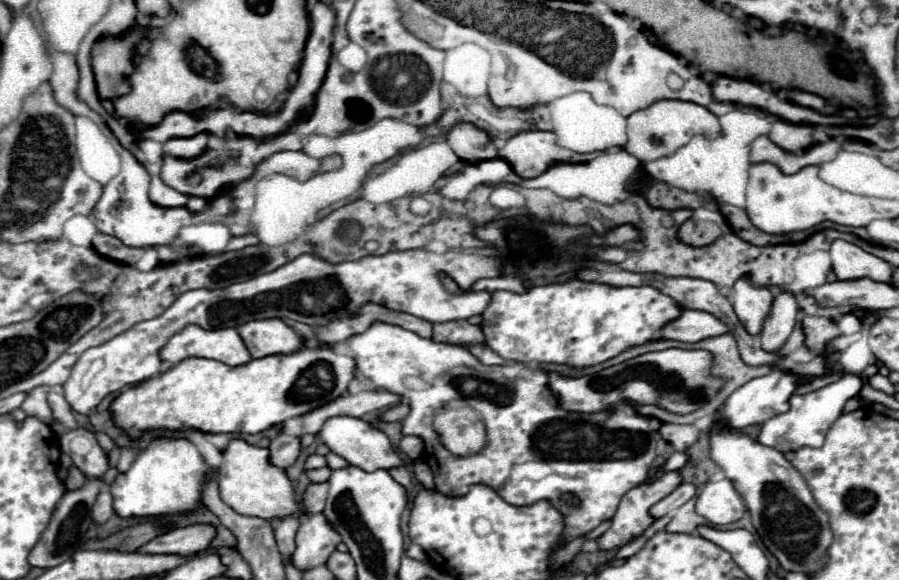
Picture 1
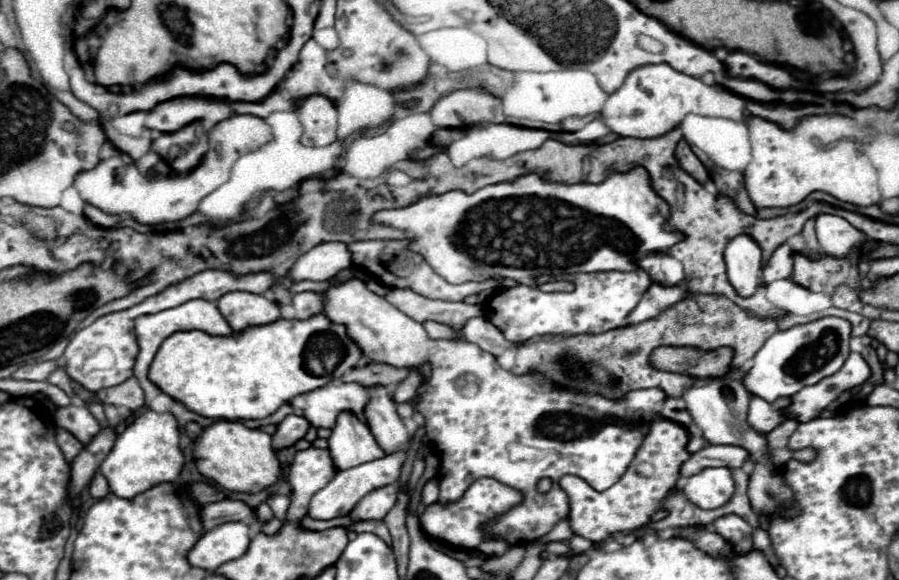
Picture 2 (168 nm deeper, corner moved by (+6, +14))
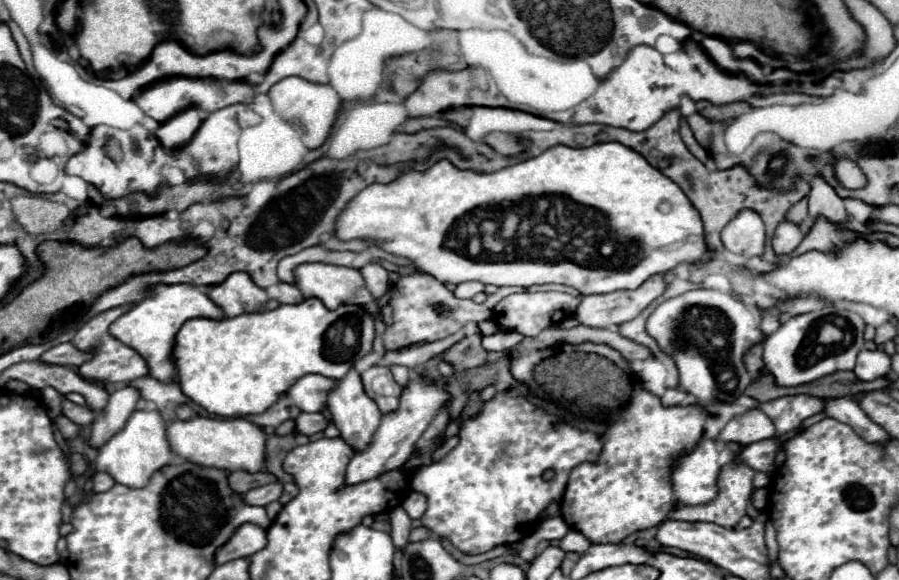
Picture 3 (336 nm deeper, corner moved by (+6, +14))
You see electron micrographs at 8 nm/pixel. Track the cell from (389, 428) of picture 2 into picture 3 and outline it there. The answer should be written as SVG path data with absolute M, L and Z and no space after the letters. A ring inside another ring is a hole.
M369 367L361 379L365 393L377 403L381 413L393 413L399 409L399 397L403 389L395 383L387 367Z

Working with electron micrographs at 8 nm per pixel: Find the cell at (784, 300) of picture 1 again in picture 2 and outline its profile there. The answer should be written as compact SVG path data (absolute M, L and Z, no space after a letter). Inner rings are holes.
M787 243L779 245L767 265L763 267L763 283L771 283L775 279L791 279L793 271L793 251Z

